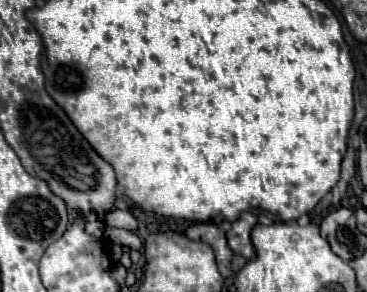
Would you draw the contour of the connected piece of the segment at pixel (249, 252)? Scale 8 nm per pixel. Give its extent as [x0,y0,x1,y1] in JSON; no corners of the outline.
[227,212,257,260]

